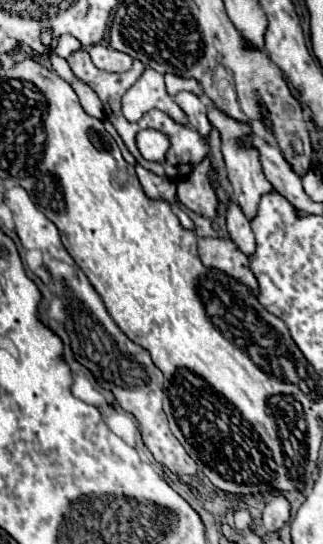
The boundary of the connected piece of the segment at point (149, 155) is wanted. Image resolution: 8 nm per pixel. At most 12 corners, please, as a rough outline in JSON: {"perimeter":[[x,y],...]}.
{"perimeter":[[161,131],[137,133],[139,153],[147,161],[163,163],[169,137]]}

